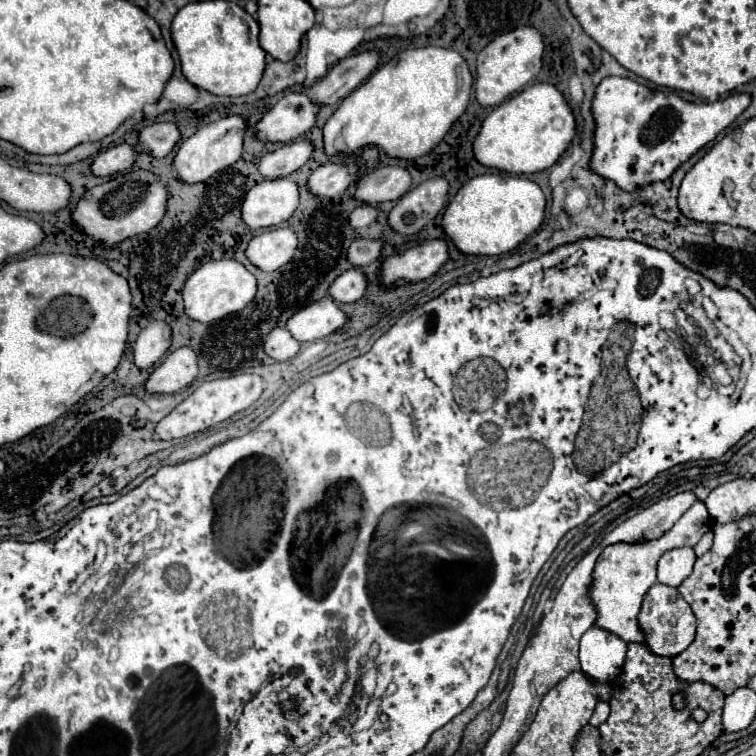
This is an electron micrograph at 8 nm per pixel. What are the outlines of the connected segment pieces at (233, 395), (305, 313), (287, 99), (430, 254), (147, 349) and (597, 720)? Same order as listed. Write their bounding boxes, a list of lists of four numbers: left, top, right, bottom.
[[156,374,264,440],[286,298,348,342],[258,92,318,142],[380,240,448,286],[134,320,172,368],[590,702,610,726]]

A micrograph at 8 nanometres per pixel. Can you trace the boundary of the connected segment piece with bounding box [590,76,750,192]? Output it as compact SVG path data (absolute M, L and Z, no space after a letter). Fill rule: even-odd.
M608 76L596 88L596 96L592 102L592 112L596 118L596 140L594 140L594 156L590 168L614 180L622 190L632 192L632 188L646 186L652 182L662 182L670 178L670 174L684 164L692 154L696 154L702 146L712 142L718 132L730 126L750 104L750 94L732 94L724 100L716 102L688 102L676 92L654 92L648 86L620 76Z

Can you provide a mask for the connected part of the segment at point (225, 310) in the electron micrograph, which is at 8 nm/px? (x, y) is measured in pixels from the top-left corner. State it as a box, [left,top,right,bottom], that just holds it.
[182,258,258,322]

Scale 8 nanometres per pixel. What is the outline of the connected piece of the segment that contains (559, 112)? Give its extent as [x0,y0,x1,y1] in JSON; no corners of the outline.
[474,82,576,174]

